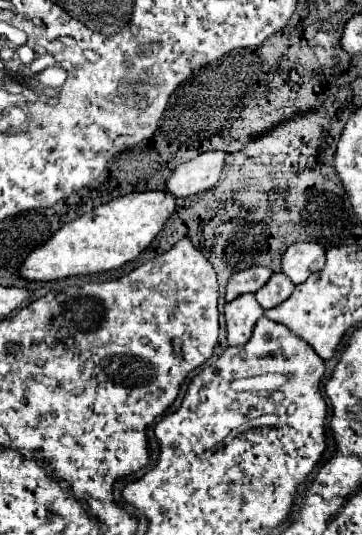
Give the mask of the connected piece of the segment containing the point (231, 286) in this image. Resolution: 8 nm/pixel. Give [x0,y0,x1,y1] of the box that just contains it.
[227,266,271,302]

